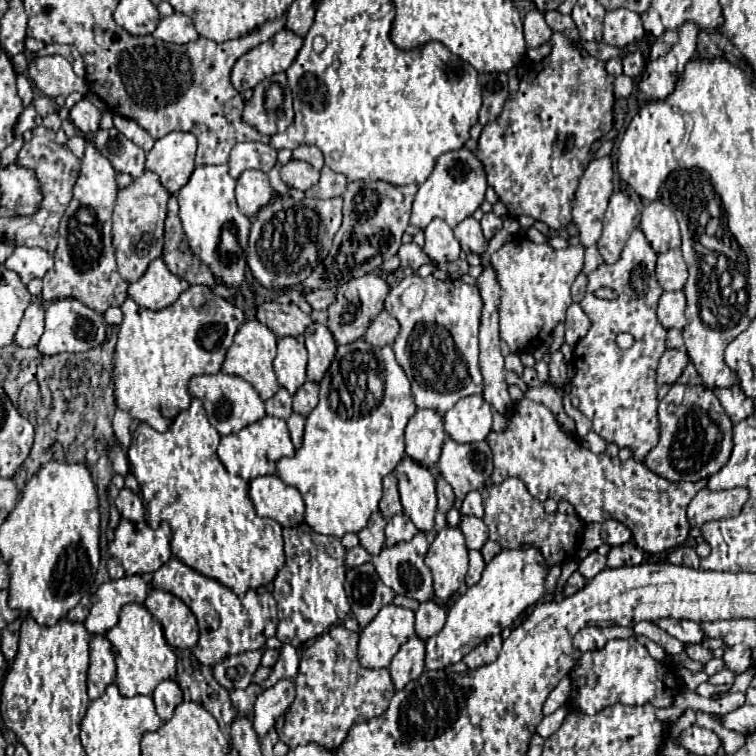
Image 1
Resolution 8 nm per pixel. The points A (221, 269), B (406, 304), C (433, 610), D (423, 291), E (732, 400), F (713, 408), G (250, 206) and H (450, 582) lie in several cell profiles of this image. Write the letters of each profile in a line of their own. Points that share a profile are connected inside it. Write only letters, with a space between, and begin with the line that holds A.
A
B D
C
E
F
G
H

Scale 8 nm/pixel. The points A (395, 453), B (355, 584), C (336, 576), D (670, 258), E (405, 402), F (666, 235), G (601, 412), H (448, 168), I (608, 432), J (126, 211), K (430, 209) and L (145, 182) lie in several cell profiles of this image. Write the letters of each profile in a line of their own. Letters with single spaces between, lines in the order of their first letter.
A E
B
C
D
F
G I
H K
J L

